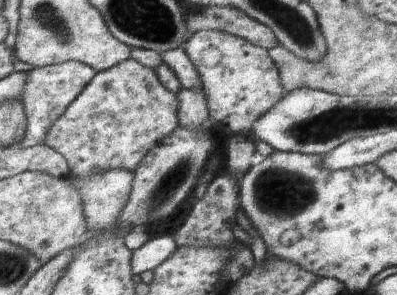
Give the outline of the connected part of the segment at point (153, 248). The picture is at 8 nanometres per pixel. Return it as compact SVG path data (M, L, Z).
M170 235L148 239L144 245L132 251L132 274L140 275L146 270L154 270L164 259L170 258L177 247Z

